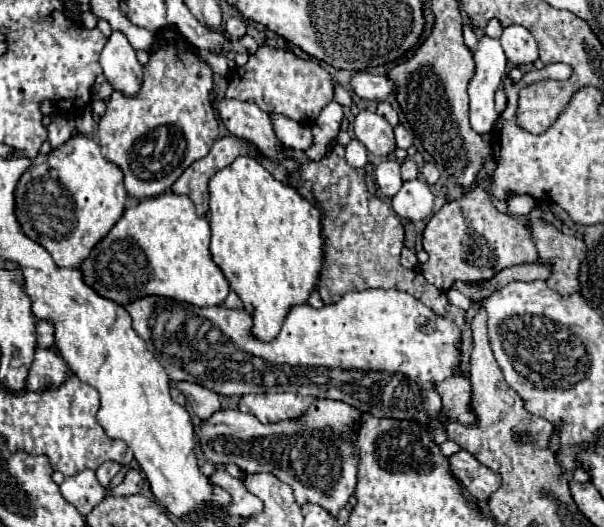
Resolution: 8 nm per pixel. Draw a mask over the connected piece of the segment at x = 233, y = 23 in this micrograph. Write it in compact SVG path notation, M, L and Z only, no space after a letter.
M232 17L232 19L228 19L226 21L226 35L228 37L232 37L232 39L240 39L240 37L244 37L246 35L246 25L244 25L244 21L242 19L236 19L236 17Z

